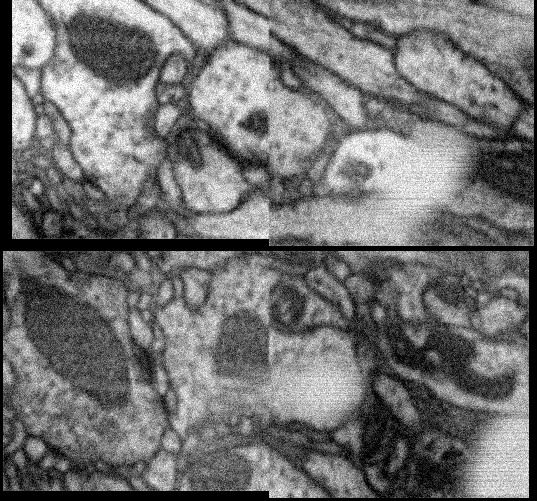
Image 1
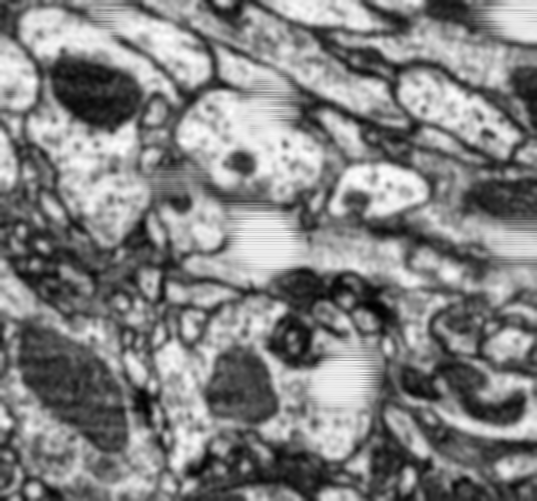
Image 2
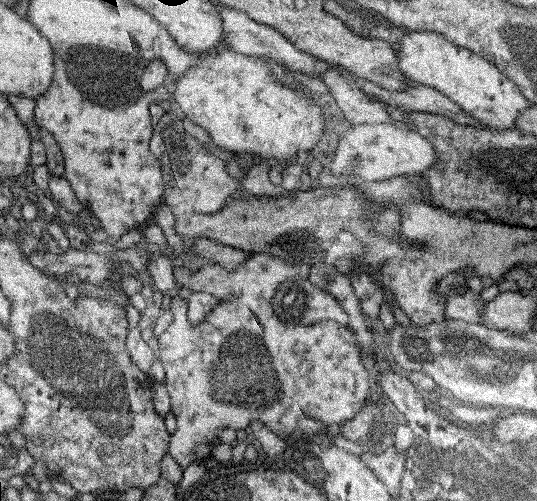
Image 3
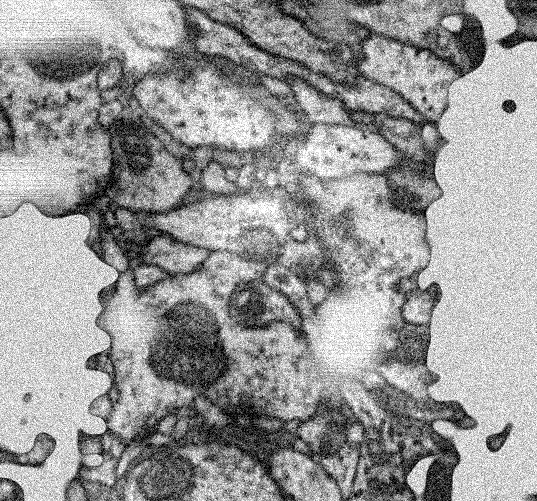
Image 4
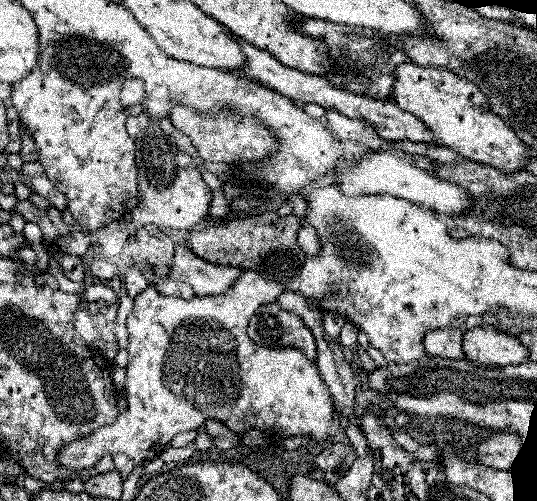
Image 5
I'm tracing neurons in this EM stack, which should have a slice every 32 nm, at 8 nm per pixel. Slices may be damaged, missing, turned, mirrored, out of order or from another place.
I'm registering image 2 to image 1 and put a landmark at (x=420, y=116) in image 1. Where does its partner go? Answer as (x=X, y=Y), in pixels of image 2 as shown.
(x=418, y=145)

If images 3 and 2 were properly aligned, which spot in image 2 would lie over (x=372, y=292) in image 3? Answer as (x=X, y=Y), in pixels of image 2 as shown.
(x=375, y=329)

